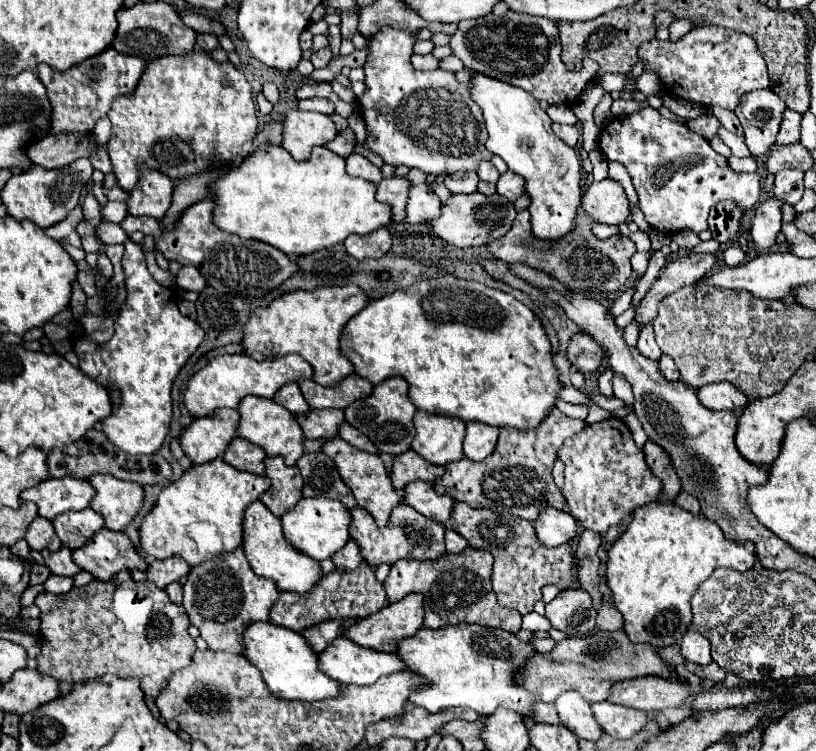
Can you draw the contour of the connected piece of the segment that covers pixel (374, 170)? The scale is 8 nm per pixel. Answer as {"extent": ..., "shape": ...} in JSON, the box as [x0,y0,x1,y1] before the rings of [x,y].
{"extent":[346,153,382,185],"shape":[[[352,153],[352,155],[346,159],[346,171],[348,171],[350,175],[354,175],[354,177],[362,177],[362,179],[372,181],[372,183],[376,183],[376,185],[378,185],[380,179],[382,179],[380,167],[372,165],[366,157],[362,157],[362,155],[358,155],[358,153]]]}

